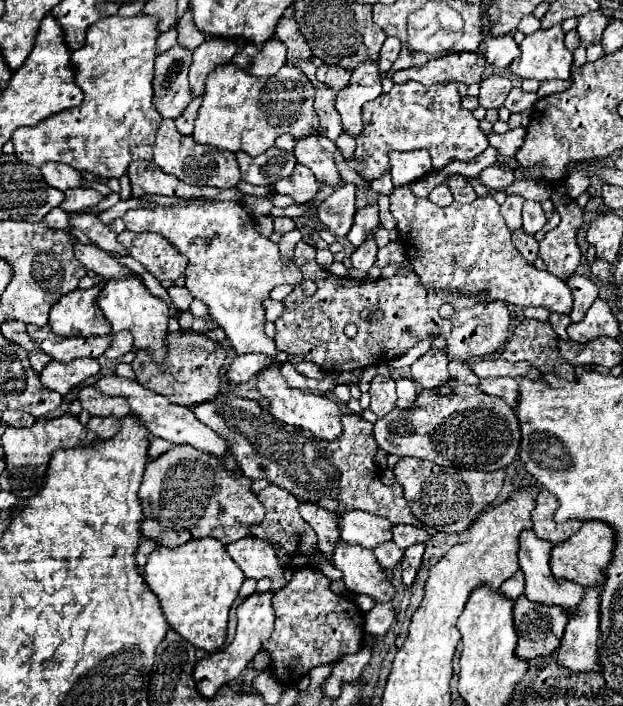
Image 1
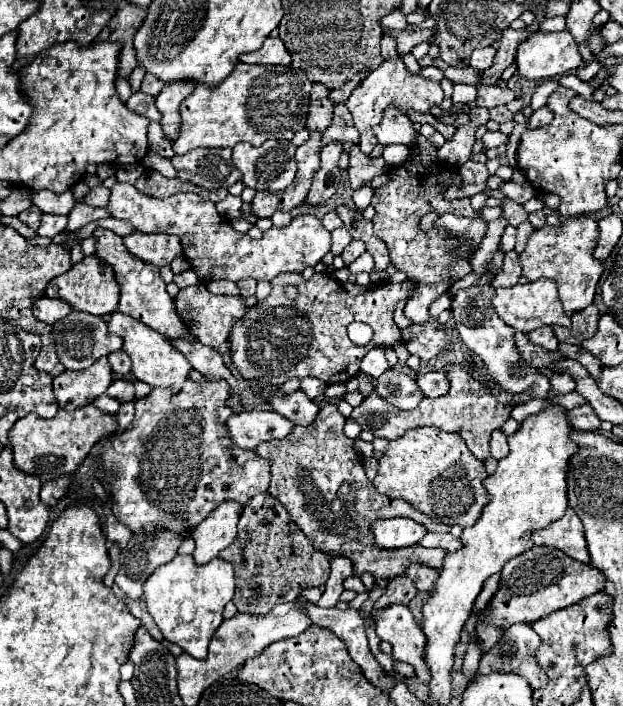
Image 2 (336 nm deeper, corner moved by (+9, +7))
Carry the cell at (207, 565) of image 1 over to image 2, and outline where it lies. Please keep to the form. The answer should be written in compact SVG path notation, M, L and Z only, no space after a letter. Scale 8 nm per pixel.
M176 555L170 563L160 565L144 581L144 601L164 639L180 645L196 659L204 659L208 655L210 639L220 627L222 611L232 597L234 571L232 565L220 557L206 565L198 565L192 555Z

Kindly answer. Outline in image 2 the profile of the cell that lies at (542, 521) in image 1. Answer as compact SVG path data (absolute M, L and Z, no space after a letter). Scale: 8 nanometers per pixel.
M570 507L566 509L564 517L560 517L558 521L550 523L544 529L534 531L532 541L534 541L534 545L556 547L556 549L564 551L566 555L570 555L572 559L576 559L576 561L590 563L582 523L580 523L578 515L574 513L574 509L570 509Z

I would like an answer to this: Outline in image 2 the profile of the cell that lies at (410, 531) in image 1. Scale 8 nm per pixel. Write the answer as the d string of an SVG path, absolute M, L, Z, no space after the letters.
M426 533L426 537L422 537L422 541L418 543L422 547L440 547L444 551L456 551L460 549L460 539L456 539L450 533Z

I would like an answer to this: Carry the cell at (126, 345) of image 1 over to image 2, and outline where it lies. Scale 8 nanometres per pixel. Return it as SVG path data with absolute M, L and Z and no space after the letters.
M114 351L114 353L110 353L108 361L110 361L112 371L116 371L116 373L120 373L120 375L124 375L124 373L128 373L128 371L132 369L130 357L128 357L124 351Z

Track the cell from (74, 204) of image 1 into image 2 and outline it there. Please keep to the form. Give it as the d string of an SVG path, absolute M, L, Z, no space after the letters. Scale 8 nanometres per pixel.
M44 213L40 227L38 227L38 235L42 237L56 237L58 233L62 233L66 229L66 215L52 215L52 213Z

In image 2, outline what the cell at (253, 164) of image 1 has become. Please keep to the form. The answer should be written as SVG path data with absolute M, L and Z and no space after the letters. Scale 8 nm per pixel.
M266 141L260 147L252 147L250 143L238 143L232 153L234 165L242 173L242 181L246 187L252 187L256 191L282 191L286 189L296 175L296 145L290 141Z

